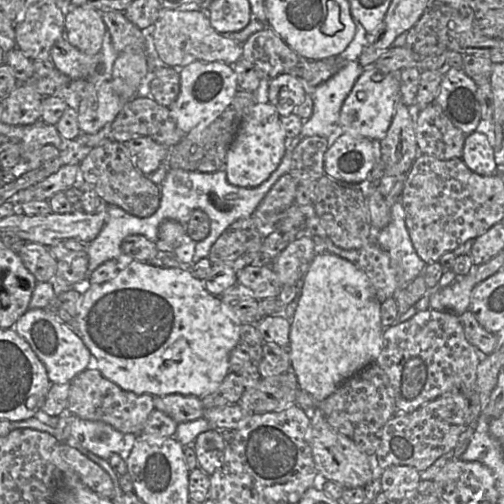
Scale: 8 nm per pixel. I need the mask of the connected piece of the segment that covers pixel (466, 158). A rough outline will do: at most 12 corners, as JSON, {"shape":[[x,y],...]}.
{"shape":[[478,130],[465,136],[462,159],[481,176],[496,172],[493,148]]}

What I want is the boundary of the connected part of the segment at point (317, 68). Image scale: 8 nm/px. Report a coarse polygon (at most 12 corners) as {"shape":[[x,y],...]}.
{"shape":[[269,26],[243,44],[259,79],[297,78],[307,94],[347,63],[297,54]]}

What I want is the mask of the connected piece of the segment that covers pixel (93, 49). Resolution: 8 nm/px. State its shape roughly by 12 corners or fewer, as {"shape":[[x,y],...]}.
{"shape":[[89,6],[66,12],[64,37],[80,51],[101,51],[106,26]]}

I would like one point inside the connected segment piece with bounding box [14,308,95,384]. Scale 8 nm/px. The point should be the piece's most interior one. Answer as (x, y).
(62, 352)

